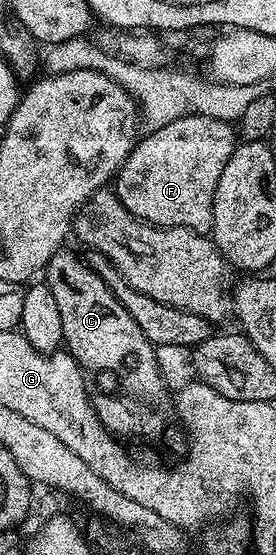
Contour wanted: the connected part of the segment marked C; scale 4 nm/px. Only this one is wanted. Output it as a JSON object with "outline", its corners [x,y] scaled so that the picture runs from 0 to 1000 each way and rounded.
{"outline":[[[250,450],[207,454],[167,474],[159,508],[174,523],[188,523],[188,539],[217,559],[236,632],[315,672],[388,670],[417,677],[442,697],[431,721],[413,714],[337,715],[341,742],[362,760],[428,789],[533,786],[543,793],[580,791],[616,757],[623,764],[620,737],[605,723],[601,728],[587,723],[609,712],[609,701],[569,663],[562,622],[547,620],[522,595],[493,587],[493,573],[435,551],[406,523],[330,486],[322,474]]]}

